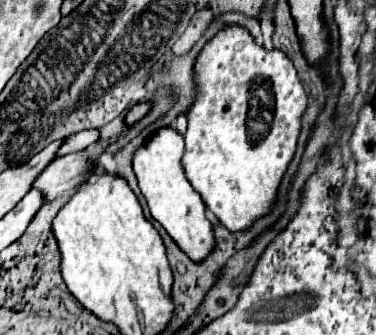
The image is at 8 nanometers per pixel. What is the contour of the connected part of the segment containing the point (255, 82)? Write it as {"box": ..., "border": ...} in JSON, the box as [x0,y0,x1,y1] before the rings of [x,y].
{"box":[183,24,307,232],"border":[[[225,24],[203,48],[201,52],[197,54],[197,60],[193,64],[193,82],[195,82],[195,100],[187,112],[187,120],[189,120],[189,126],[187,126],[187,132],[185,132],[185,154],[183,154],[183,168],[185,168],[185,176],[191,180],[191,186],[201,194],[203,202],[211,208],[211,212],[215,214],[215,218],[227,226],[231,232],[239,232],[239,230],[245,230],[251,226],[251,222],[263,214],[269,212],[271,208],[271,202],[275,198],[275,190],[281,182],[281,176],[287,168],[287,164],[291,162],[293,154],[295,154],[295,146],[297,146],[297,136],[299,136],[299,120],[301,120],[301,114],[305,110],[305,104],[307,104],[307,96],[305,96],[305,90],[297,78],[297,70],[293,66],[293,62],[281,52],[281,50],[267,50],[265,46],[257,44],[251,36],[251,32],[241,26],[241,24]]]}

